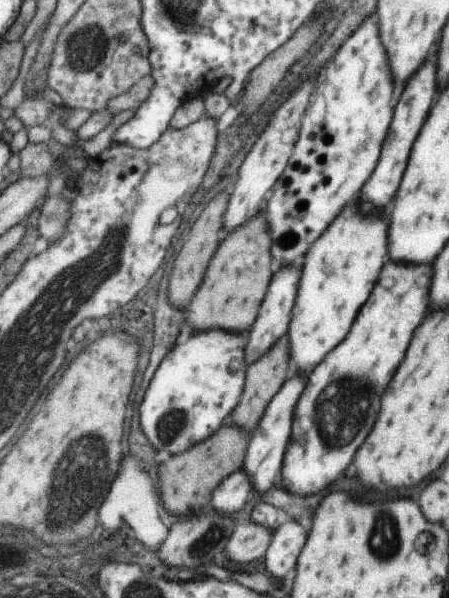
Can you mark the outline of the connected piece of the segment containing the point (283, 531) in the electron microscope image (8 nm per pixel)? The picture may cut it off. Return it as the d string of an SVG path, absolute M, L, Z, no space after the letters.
M286 521L274 531L274 539L270 543L266 556L261 561L266 561L268 571L282 579L288 575L290 569L296 567L296 559L300 549L306 543L306 533L298 521Z

